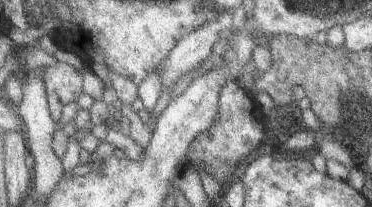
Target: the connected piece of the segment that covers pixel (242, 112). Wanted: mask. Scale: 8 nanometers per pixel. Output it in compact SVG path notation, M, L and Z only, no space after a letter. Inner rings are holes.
M235 80L223 85L218 98L218 114L207 131L199 133L186 152L184 164L191 164L199 172L203 168L218 182L227 182L241 158L259 146L265 132L265 114L248 90L240 88Z

